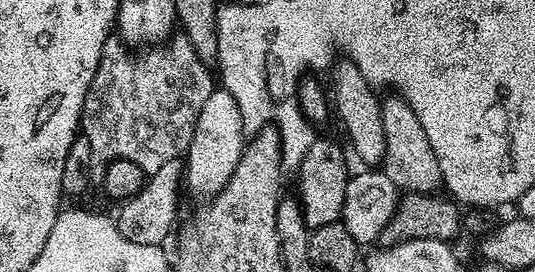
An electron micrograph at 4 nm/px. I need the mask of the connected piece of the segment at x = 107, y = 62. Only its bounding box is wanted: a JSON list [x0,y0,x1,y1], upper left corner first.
[80,34,216,178]

